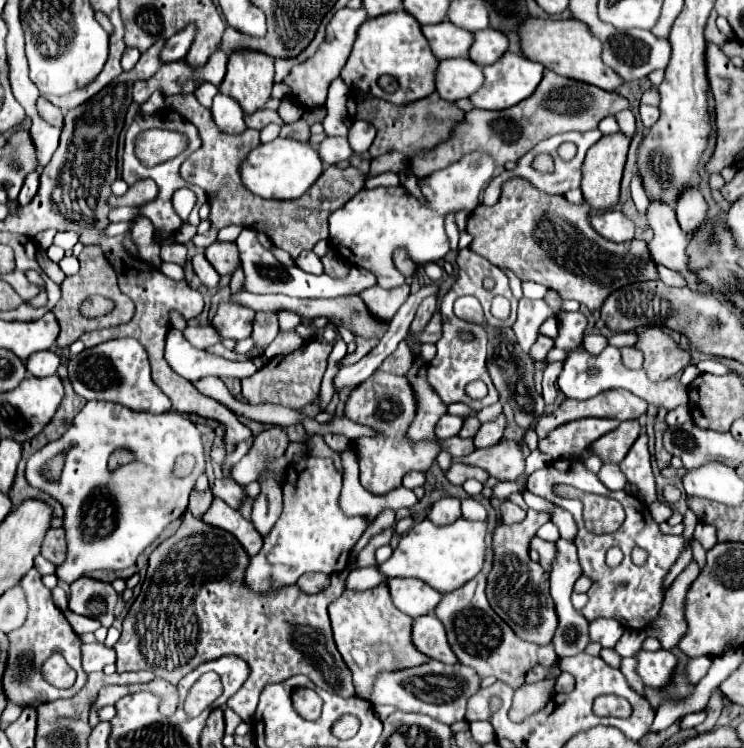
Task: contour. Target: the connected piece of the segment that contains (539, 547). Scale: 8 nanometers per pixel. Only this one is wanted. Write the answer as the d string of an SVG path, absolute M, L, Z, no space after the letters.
M533 537L531 543L529 543L531 549L535 549L539 555L541 555L541 565L549 571L551 569L551 561L553 561L553 555L555 555L555 543L549 543L549 541L543 541L539 537Z

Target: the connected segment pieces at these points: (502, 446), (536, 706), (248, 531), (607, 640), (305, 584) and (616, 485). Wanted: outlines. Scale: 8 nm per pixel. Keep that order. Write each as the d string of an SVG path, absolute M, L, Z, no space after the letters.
M501 439L499 443L485 449L475 449L471 455L453 461L481 467L499 481L517 481L525 471L525 457L521 445L509 439Z
M545 679L535 682L533 685L525 685L519 691L515 691L509 717L515 723L517 721L525 721L527 717L531 717L533 713L541 709L554 695L554 684L554 680Z
M213 499L209 511L201 517L201 521L213 525L213 527L221 527L225 531L229 531L231 535L237 537L237 541L245 547L247 555L253 557L257 555L257 551L261 549L261 535L257 533L257 529L253 527L251 521L247 521L240 511L229 507L225 501L221 499Z
M597 619L589 625L591 641L601 643L603 647L615 647L619 637L623 635L623 625L617 619Z
M313 573L313 575L303 575L297 585L305 589L305 593L319 593L329 587L329 575L325 573Z
M603 465L601 471L597 473L597 479L599 479L605 487L609 487L611 491L621 491L621 489L625 487L625 483L627 483L627 479L625 479L625 475L621 473L619 465Z

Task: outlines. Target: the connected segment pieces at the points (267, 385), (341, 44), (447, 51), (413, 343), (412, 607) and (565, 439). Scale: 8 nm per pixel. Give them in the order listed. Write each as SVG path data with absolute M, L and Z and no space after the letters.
M311 341L297 349L295 353L289 353L285 357L271 359L265 367L261 367L255 375L241 379L243 395L251 405L259 403L279 403L291 409L301 409L307 403L315 401L319 397L319 383L323 379L323 373L327 369L327 359L331 353L331 343L319 343Z
M345 7L345 9L339 9L339 11L333 13L333 17L331 17L331 21L327 25L327 37L325 37L323 45L319 45L319 49L315 51L313 57L309 57L307 61L295 65L291 69L291 73L283 79L283 83L291 89L291 95L295 97L297 103L301 103L303 107L309 107L309 109L315 109L315 107L323 107L325 105L327 89L329 89L331 81L339 77L343 65L347 63L349 53L351 53L351 47L353 47L353 41L357 37L357 29L365 21L367 21L365 9L349 11Z
M441 21L437 25L423 25L421 33L429 41L429 47L437 59L467 57L469 47L473 43L473 33L449 21Z
M417 337L405 339L409 343L409 349L413 351L413 367L407 373L407 381L413 387L413 395L417 401L417 413L415 419L407 431L409 439L437 439L435 437L435 425L437 421L447 413L447 405L441 401L441 397L435 393L435 389L427 381L425 361L421 357L421 343Z
M389 577L387 587L389 587L395 607L411 617L433 613L433 609L443 599L443 595L439 591L435 591L421 579Z
M577 419L555 427L545 439L539 439L539 451L547 453L551 459L575 459L581 451L613 431L619 425L617 419Z

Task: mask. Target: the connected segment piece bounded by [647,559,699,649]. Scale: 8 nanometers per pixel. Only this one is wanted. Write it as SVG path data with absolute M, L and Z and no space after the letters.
M693 559L683 573L673 581L673 585L669 587L669 591L665 593L663 599L663 607L657 615L657 619L647 627L647 633L651 637L657 637L663 645L663 649L671 649L677 647L679 639L685 635L685 595L689 585L695 581L695 577L699 575L699 565Z

